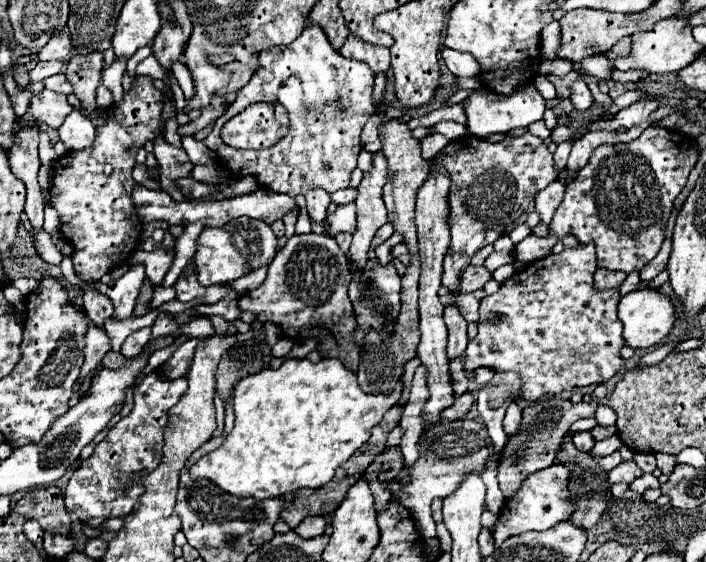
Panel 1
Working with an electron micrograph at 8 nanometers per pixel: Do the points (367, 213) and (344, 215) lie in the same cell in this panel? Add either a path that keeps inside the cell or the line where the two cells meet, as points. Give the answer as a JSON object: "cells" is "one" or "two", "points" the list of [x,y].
{"cells":"two","points":[[353,233],[357,222],[357,208],[355,202]]}

